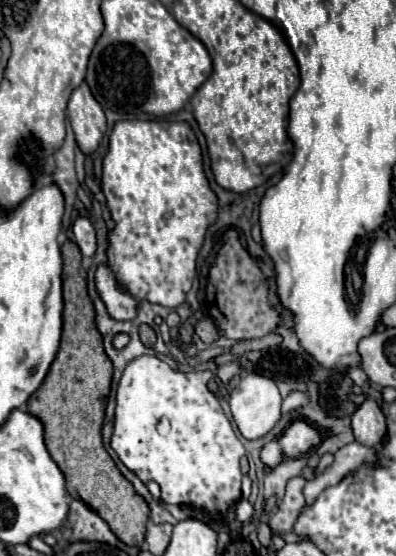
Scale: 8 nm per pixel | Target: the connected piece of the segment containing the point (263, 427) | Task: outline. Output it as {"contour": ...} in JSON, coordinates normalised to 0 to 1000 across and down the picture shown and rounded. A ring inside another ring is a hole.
{"contour":[[[624,671],[578,707],[588,757],[619,790],[669,786],[710,750],[710,710],[679,678]]]}

